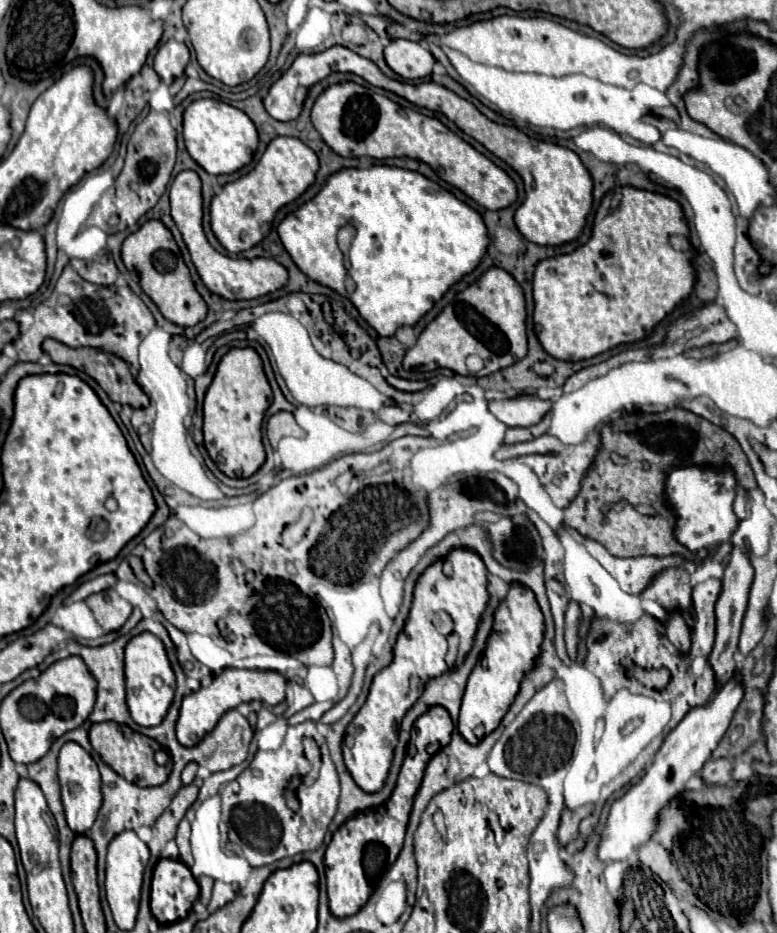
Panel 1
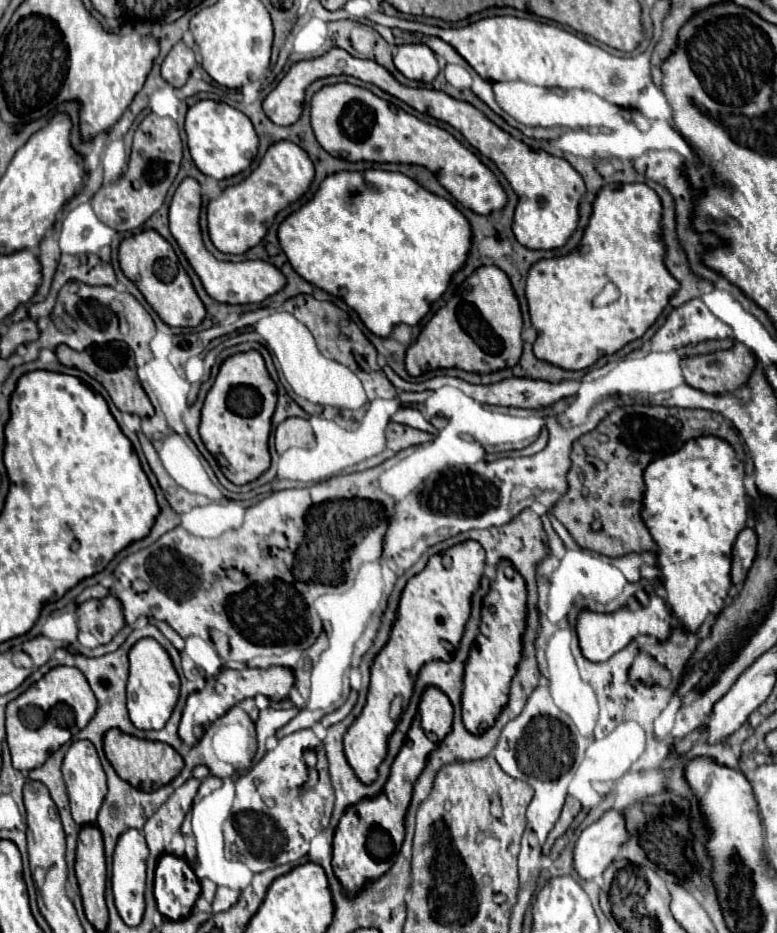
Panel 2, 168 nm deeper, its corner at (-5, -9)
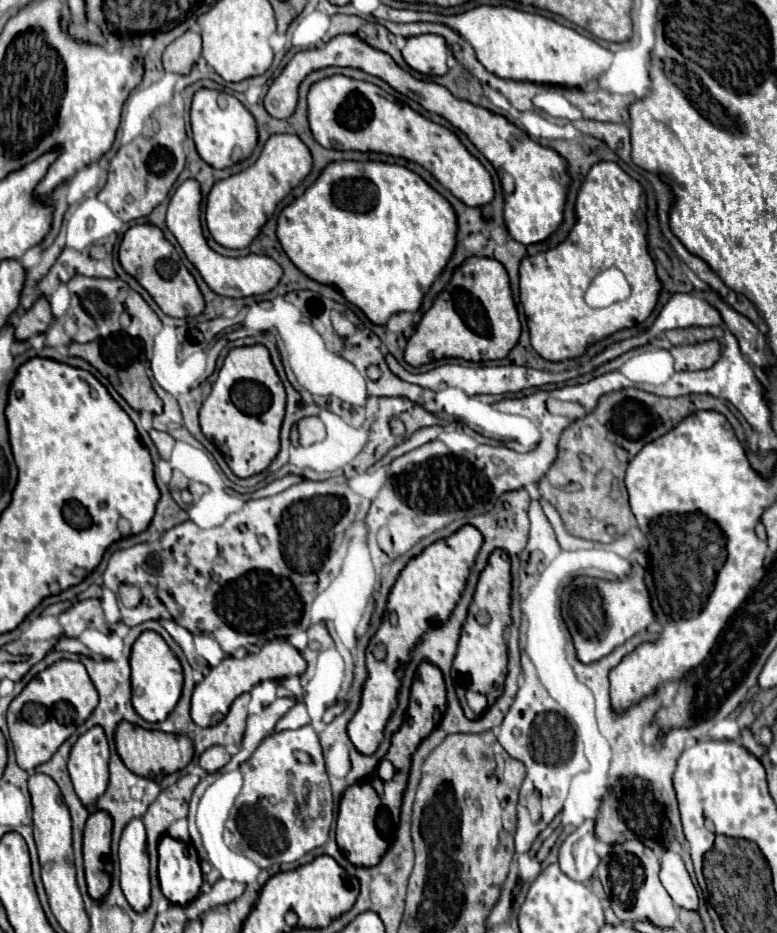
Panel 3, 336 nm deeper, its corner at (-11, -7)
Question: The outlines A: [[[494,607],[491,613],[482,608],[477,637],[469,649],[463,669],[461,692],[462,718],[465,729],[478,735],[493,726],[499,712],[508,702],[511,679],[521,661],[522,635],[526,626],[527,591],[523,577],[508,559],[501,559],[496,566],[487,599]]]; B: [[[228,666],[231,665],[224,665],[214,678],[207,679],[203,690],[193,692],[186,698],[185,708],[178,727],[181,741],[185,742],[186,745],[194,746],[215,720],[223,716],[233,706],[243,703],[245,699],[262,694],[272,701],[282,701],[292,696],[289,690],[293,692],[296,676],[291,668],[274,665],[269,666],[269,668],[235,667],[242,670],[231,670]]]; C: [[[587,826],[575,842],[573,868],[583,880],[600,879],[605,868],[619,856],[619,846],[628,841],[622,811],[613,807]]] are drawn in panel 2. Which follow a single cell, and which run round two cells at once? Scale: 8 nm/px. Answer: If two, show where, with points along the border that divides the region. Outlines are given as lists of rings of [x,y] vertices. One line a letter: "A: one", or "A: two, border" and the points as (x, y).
A: one
B: one
C: one

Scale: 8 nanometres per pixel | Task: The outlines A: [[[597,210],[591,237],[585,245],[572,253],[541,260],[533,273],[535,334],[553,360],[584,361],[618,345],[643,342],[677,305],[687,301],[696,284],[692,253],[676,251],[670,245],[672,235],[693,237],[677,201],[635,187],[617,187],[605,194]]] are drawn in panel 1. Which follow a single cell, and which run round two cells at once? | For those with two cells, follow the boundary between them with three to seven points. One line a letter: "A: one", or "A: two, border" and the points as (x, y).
A: one

